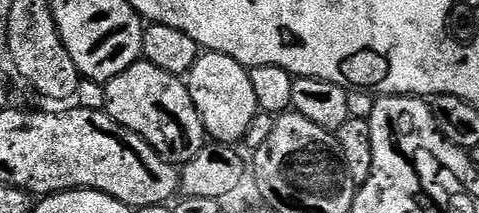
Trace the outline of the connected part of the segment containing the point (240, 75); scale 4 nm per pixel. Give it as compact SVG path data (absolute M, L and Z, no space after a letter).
M202 51L195 66L191 66L187 83L191 102L195 102L201 115L206 137L218 144L240 145L259 111L249 69L235 62L235 58L227 58L227 54Z

